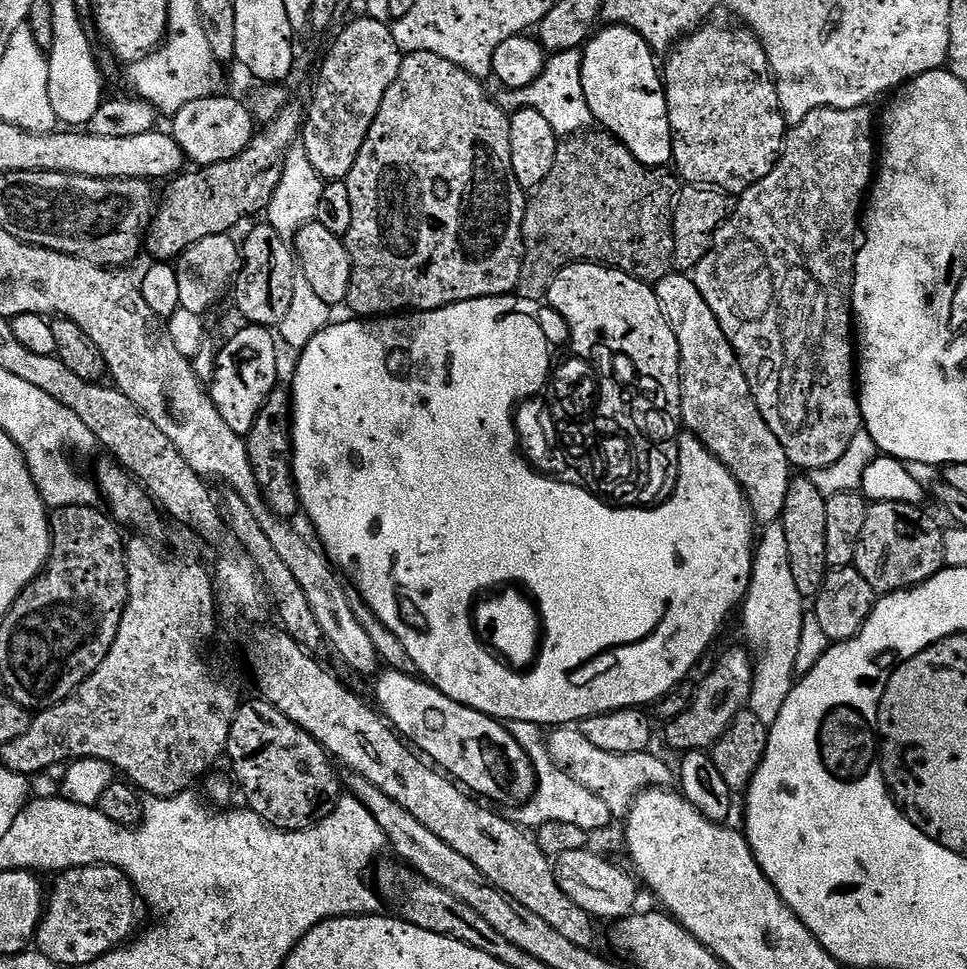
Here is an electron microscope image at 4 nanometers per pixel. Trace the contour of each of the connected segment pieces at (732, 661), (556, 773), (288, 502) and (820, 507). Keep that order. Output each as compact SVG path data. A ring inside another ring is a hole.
M740 648L726 653L720 665L700 685L695 685L692 704L686 714L678 714L678 718L663 725L664 740L677 754L710 750L722 738L722 734L726 734L736 715L747 709L754 686L756 665L752 653Z
M521 720L511 721L510 731L515 740L529 742L532 740L533 748L530 748L532 767L536 769L536 792L532 799L526 804L521 804L515 809L515 823L528 830L535 830L546 822L570 822L573 826L582 826L589 834L596 834L599 828L604 828L614 820L610 806L602 802L598 794L586 790L578 781L572 779L569 773L565 772L559 764L553 760L548 752L546 744L546 732L539 724L522 722Z
M278 386L266 398L258 418L254 418L254 426L246 437L250 466L254 476L258 478L260 489L264 492L264 500L275 516L293 518L300 516L300 495L296 492L296 479L292 473L292 393L287 387Z
M797 475L786 490L782 523L786 530L786 542L790 545L790 570L794 574L798 594L805 598L815 598L818 595L830 571L826 562L827 505L827 499L807 475Z

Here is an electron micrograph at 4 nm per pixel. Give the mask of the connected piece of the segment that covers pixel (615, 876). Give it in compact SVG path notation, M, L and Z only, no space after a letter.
M588 848L555 857L556 881L577 906L586 910L597 921L615 922L633 915L636 908L636 884L616 864Z

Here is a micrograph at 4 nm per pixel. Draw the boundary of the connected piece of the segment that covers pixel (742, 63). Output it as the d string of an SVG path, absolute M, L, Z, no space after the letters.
M705 23L691 35L685 35L667 53L668 61L662 64L672 131L672 164L679 179L689 185L711 186L722 192L739 194L774 170L784 151L786 125L780 113L772 68L758 37L744 26L727 28L724 24L712 23Z

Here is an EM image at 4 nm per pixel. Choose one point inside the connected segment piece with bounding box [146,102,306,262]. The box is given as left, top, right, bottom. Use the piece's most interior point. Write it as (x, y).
(209, 202)

